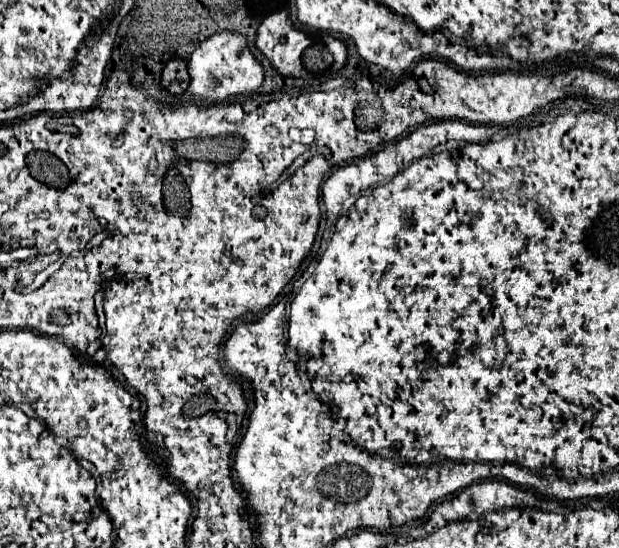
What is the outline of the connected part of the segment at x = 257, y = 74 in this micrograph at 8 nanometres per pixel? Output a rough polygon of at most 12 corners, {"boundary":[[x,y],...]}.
{"boundary":[[219,29],[189,59],[189,91],[227,101],[263,83],[241,33]]}

